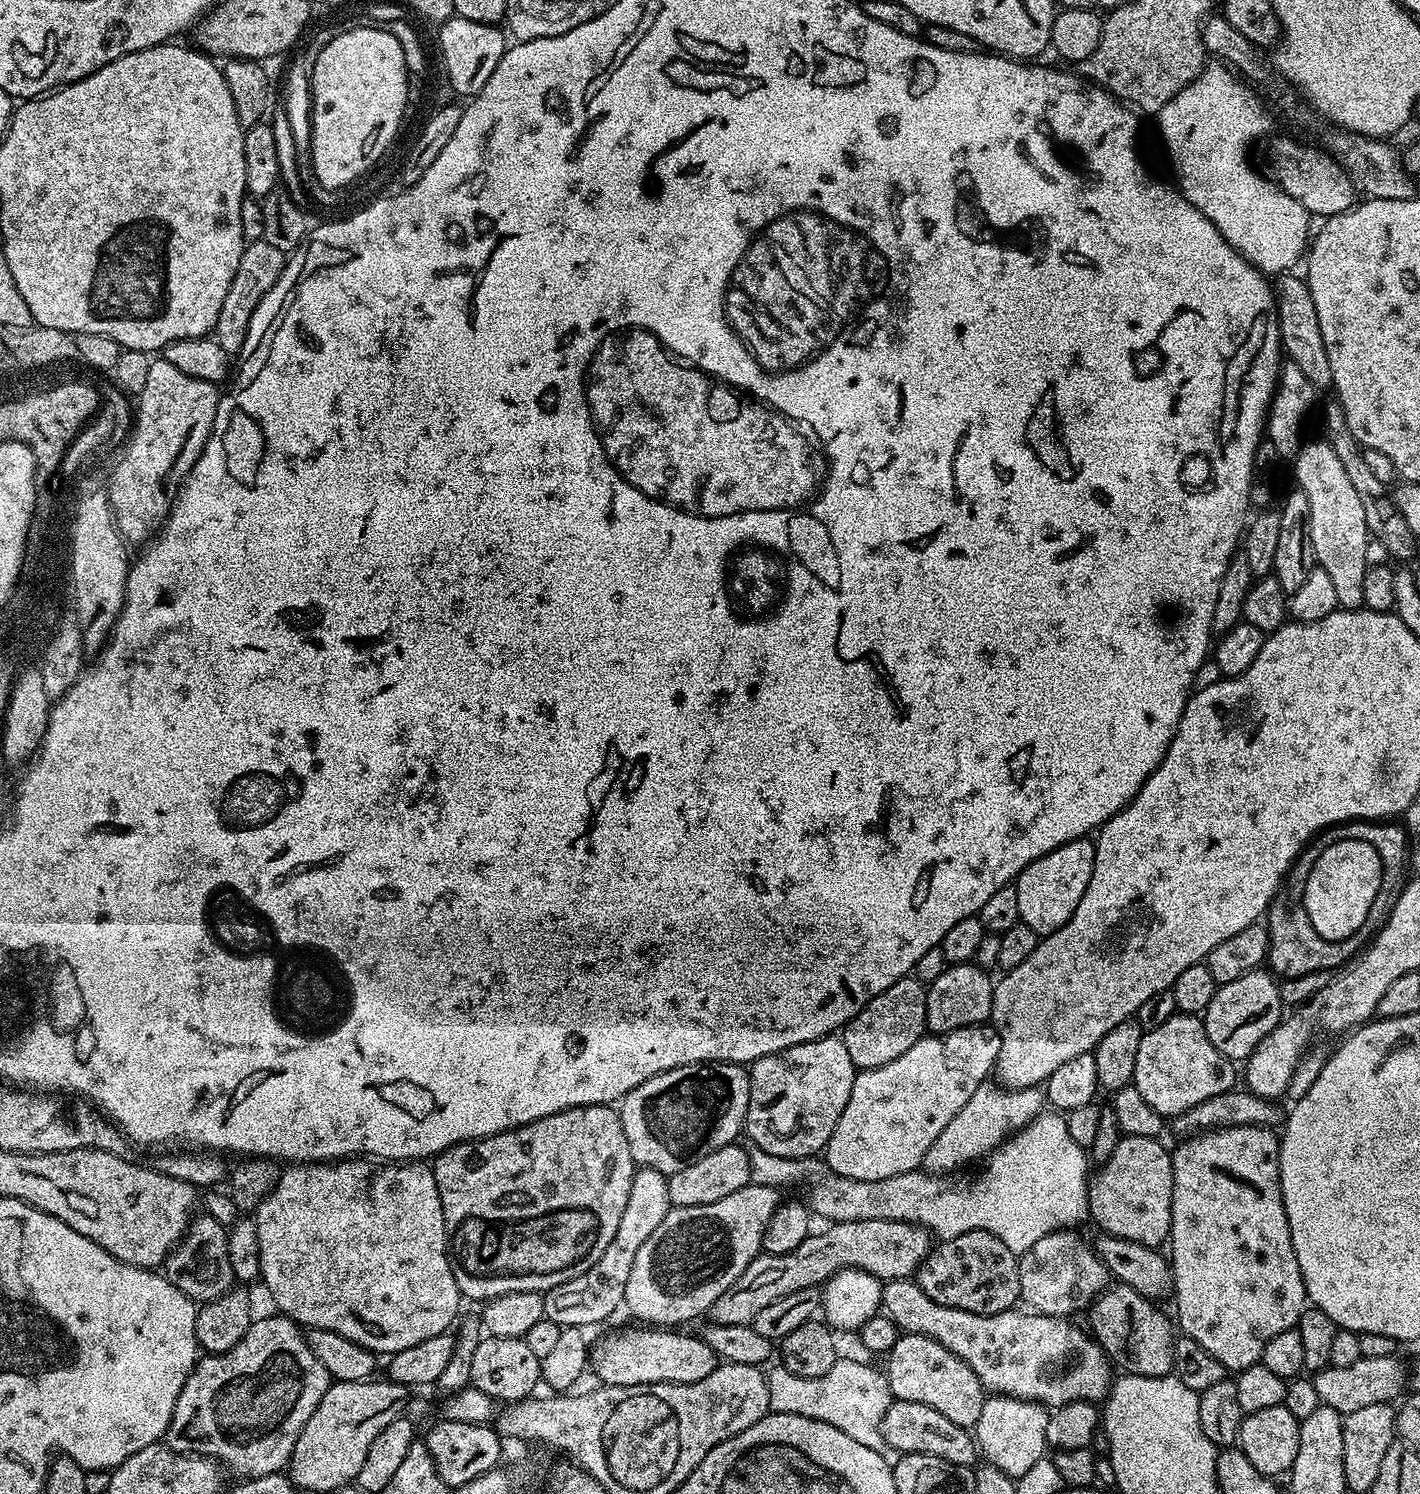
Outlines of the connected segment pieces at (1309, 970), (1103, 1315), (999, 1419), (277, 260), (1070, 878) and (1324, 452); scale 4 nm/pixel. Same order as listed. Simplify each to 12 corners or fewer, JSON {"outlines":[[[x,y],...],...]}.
{"outlines":[[[1277,892],[1266,913],[1266,964],[1277,977],[1343,969],[1360,940],[1322,938],[1284,920]],[[1119,1282],[1090,1305],[1091,1335],[1127,1375],[1172,1372],[1177,1333]],[[989,1395],[979,1455],[1013,1478],[1045,1459],[1045,1405]],[[268,240],[245,247],[214,339],[245,351],[260,303],[276,288],[286,254]],[[1066,842],[1014,881],[1020,923],[1066,926],[1090,886],[1095,843]],[[1332,445],[1294,457],[1312,552],[1340,608],[1364,608],[1366,510]]]}

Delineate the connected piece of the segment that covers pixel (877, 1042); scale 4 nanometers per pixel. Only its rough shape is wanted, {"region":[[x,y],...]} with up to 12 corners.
{"region":[[904,976],[842,1029],[858,1070],[926,1035],[926,985]]}

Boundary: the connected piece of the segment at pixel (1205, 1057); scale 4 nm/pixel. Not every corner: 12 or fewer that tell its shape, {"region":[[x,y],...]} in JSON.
{"region":[[1196,1014],[1147,1029],[1132,1083],[1171,1118],[1233,1091]]}

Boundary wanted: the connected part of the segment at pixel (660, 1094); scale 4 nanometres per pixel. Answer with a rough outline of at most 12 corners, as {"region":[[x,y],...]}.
{"region":[[687,1064],[627,1092],[633,1160],[669,1177],[745,1131],[749,1069]]}

